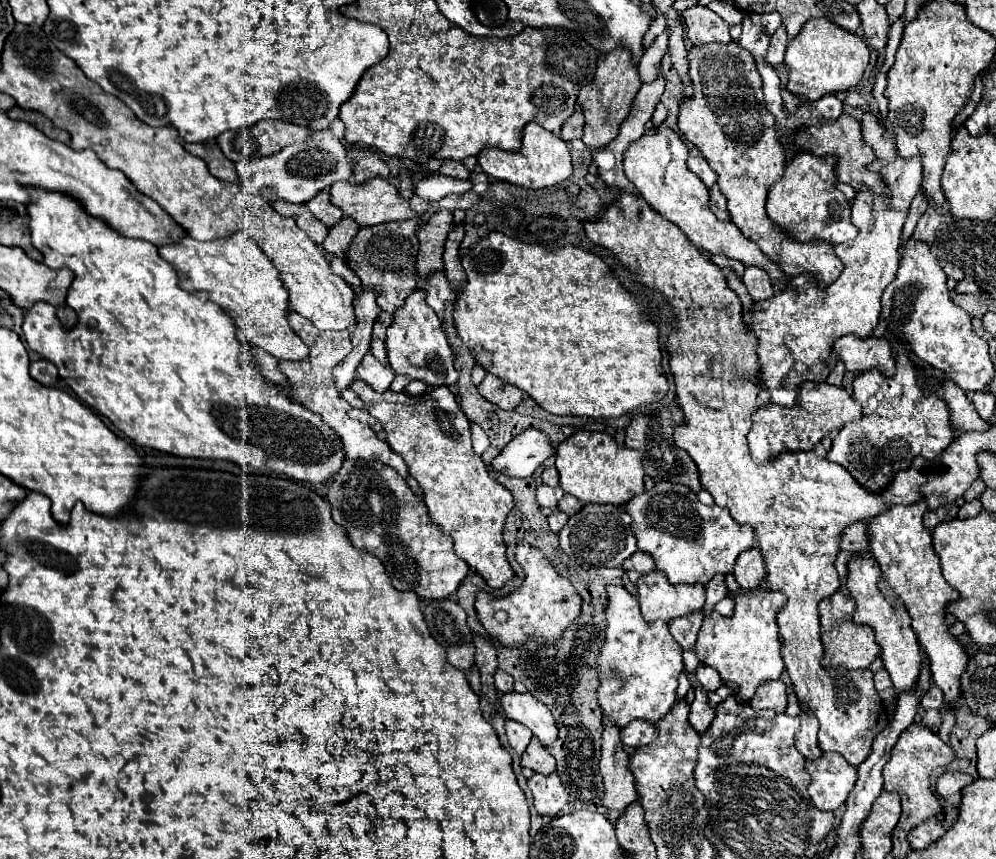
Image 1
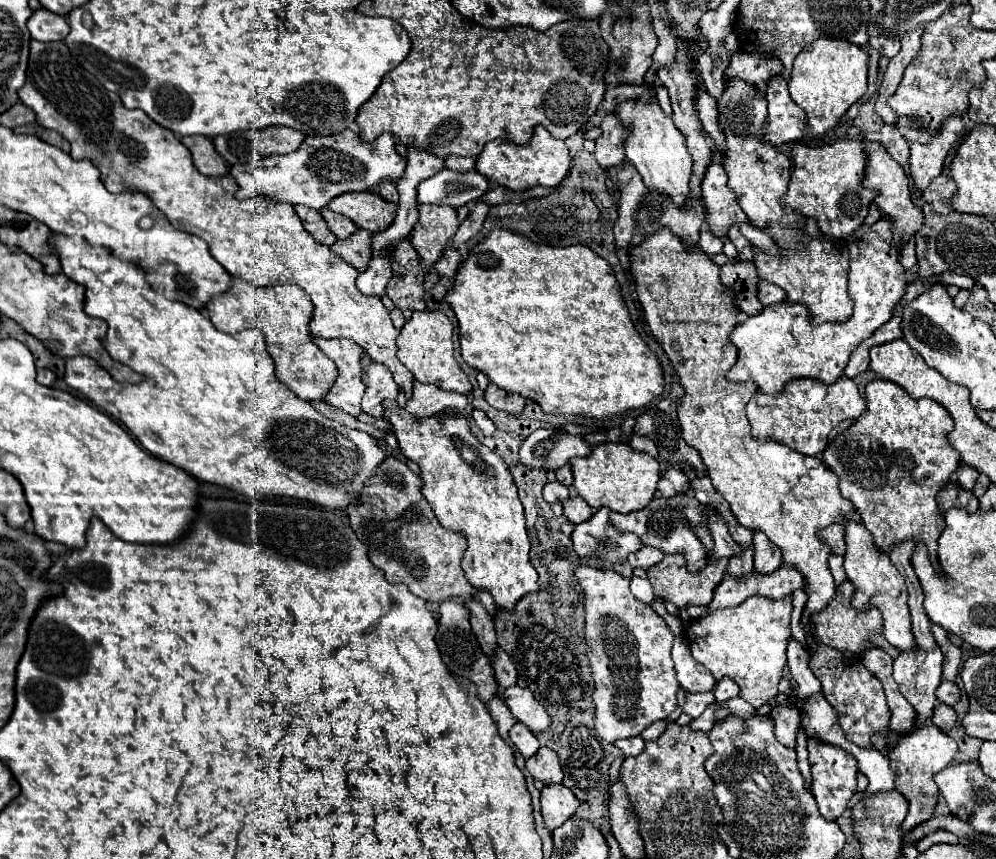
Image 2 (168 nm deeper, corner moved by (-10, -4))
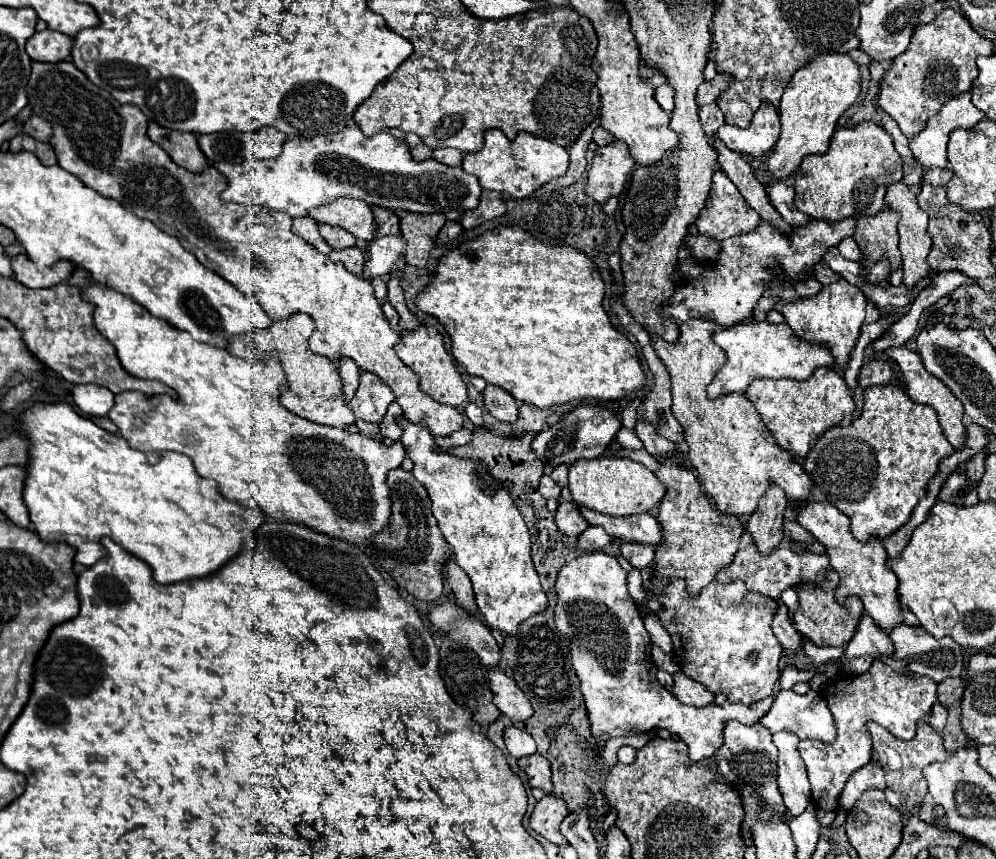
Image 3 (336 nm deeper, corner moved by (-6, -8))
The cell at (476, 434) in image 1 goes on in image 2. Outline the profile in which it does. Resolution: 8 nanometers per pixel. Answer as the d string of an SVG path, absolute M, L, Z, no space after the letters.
M474 409L474 413L472 413L472 417L474 417L474 421L476 421L476 425L482 429L482 433L494 433L494 423L488 419L488 415L484 413L484 411L480 411L480 409Z

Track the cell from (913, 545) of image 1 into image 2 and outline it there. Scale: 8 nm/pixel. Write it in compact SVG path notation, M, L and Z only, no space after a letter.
M872 381L864 389L866 415L858 417L848 429L850 433L840 433L830 439L822 451L822 461L830 471L838 475L840 493L856 507L860 521L872 533L876 547L886 549L908 537L926 543L930 559L936 561L938 537L944 531L944 515L938 509L936 495L954 477L960 457L956 449L948 443L946 435L952 431L950 413L932 399L912 399L900 385L892 381Z

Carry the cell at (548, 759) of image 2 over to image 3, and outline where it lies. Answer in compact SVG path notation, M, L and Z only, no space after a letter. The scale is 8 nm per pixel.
M540 753L528 755L518 759L520 769L528 775L530 787L540 787L544 793L552 793L552 773L550 773L550 761L542 757Z

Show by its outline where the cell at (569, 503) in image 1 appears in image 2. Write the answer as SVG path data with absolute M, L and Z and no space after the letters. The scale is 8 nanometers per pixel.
M568 497L562 501L562 507L564 507L566 519L574 525L584 523L592 517L592 507L582 497Z

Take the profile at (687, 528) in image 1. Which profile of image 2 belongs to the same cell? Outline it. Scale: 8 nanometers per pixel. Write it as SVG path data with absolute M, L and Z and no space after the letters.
M676 495L676 497L660 497L660 499L652 499L648 503L648 507L640 509L640 511L634 511L634 513L628 513L628 515L622 515L622 513L610 513L610 523L624 531L624 533L634 533L640 537L640 541L644 545L650 545L650 547L658 547L662 549L662 553L684 553L686 561L688 561L688 571L696 573L700 571L700 567L706 565L706 561L710 559L704 551L704 545L700 543L700 539L692 533L692 529L688 527L688 523L700 523L702 519L708 519L710 523L710 531L712 531L712 539L714 539L714 553L712 557L714 559L722 559L722 557L734 557L742 551L742 547L730 537L728 529L726 529L726 523L722 517L716 515L714 509L698 503L694 497L690 495Z

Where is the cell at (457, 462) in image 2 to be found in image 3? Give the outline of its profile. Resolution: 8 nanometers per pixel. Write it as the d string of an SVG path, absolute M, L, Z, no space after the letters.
M404 417L399 421L402 431L404 431L400 437L400 443L406 449L406 457L410 457L414 463L412 473L426 487L438 527L440 527L444 539L448 541L448 545L452 547L456 563L466 571L466 575L472 581L478 613L486 619L488 627L514 635L520 621L524 621L526 617L530 617L534 613L544 611L546 603L548 603L548 597L542 591L538 573L530 559L530 533L516 507L516 501L512 499L508 489L504 489L504 485L498 483L498 479L488 477L488 469L484 469L484 465L480 465L480 461L468 461L464 457L450 455L436 445L432 433L428 433L428 429L424 425L414 425Z

